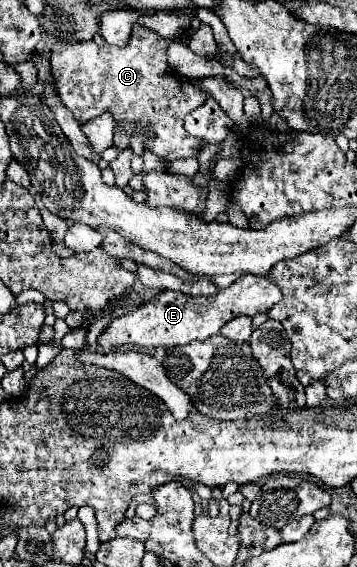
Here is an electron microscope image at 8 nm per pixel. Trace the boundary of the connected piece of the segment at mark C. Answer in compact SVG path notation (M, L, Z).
M133 26L131 38L125 46L97 46L91 40L83 40L79 46L79 42L59 38L51 48L49 60L53 64L51 74L57 82L61 102L81 124L105 110L111 110L117 124L125 126L127 132L131 132L137 122L141 126L151 124L155 132L151 150L167 162L199 156L205 140L189 136L183 128L183 118L205 102L208 92L195 87L192 79L173 74L165 58L167 42L171 42L171 38L161 38L141 26Z

